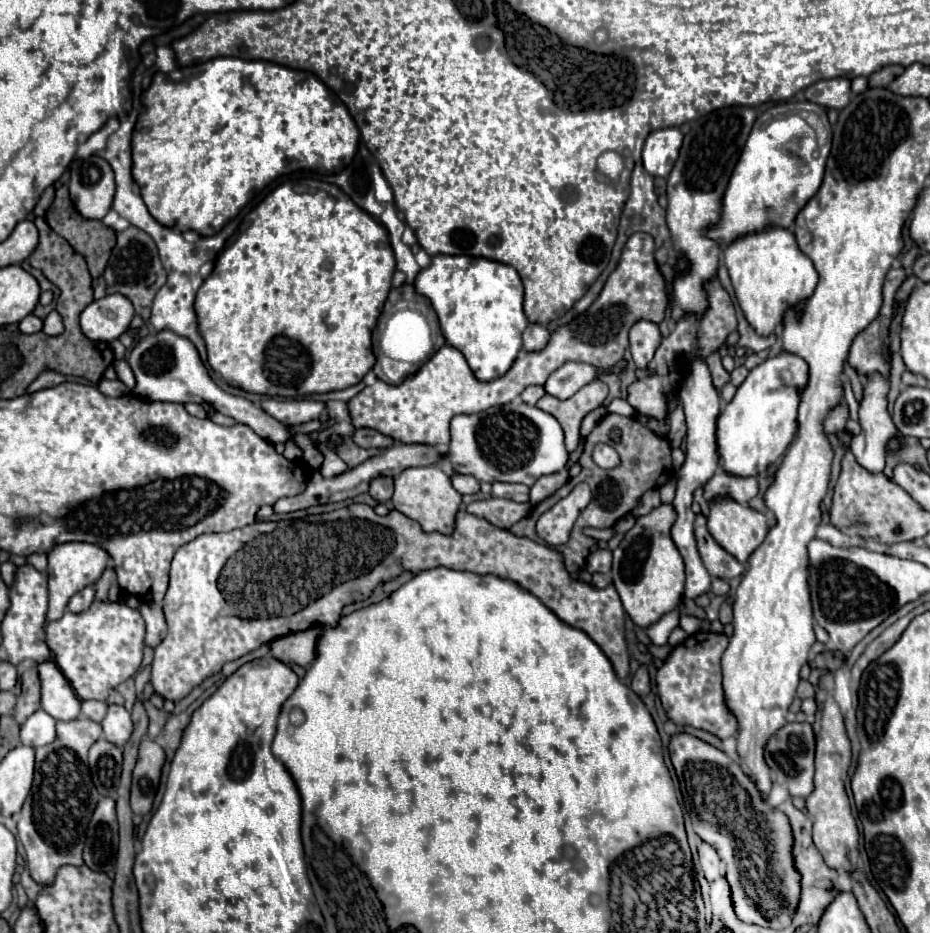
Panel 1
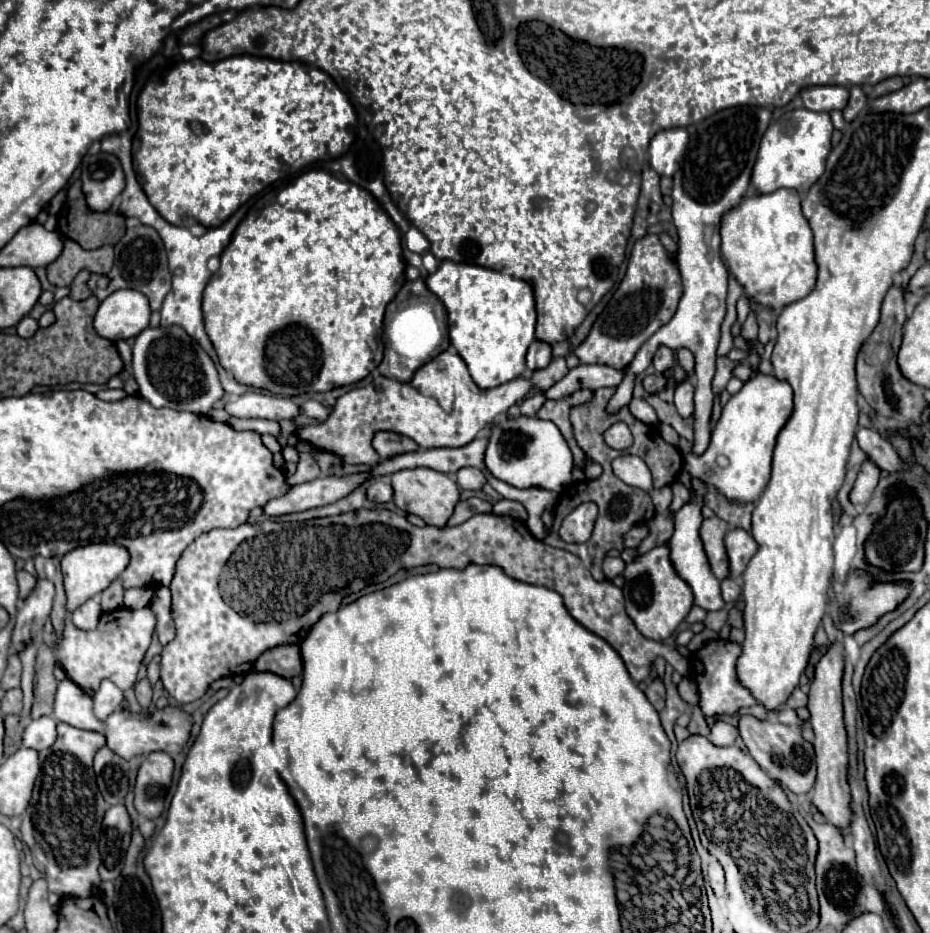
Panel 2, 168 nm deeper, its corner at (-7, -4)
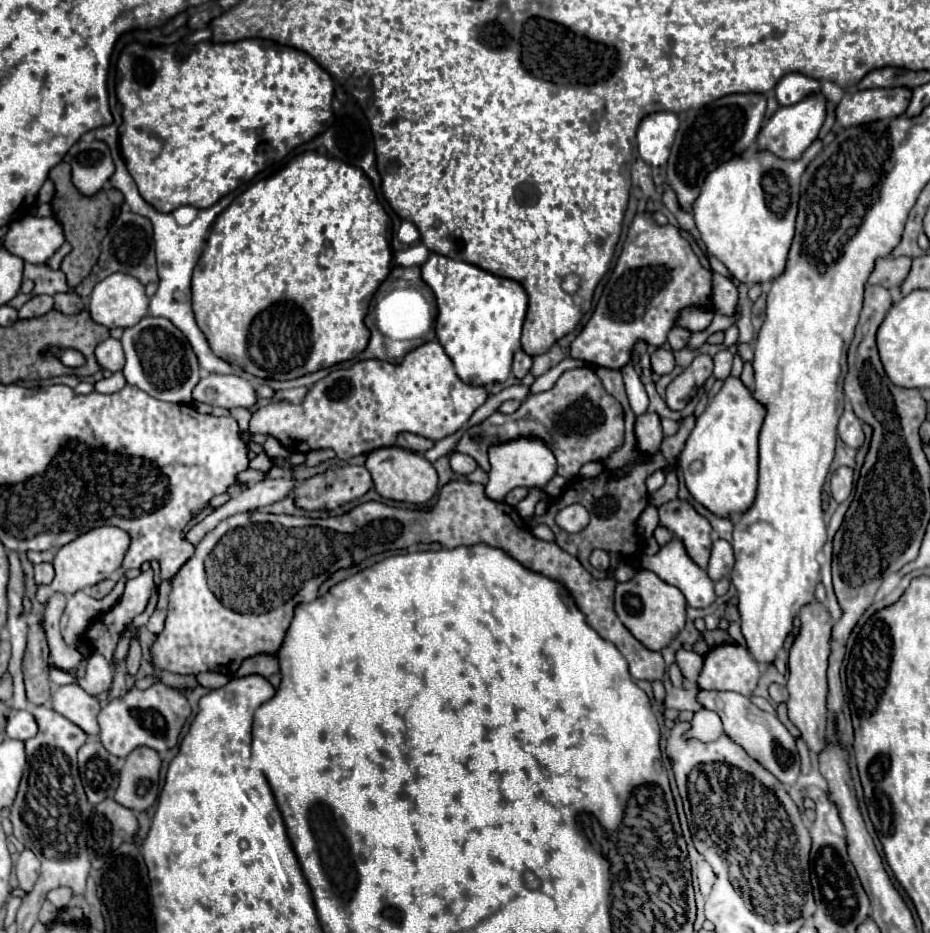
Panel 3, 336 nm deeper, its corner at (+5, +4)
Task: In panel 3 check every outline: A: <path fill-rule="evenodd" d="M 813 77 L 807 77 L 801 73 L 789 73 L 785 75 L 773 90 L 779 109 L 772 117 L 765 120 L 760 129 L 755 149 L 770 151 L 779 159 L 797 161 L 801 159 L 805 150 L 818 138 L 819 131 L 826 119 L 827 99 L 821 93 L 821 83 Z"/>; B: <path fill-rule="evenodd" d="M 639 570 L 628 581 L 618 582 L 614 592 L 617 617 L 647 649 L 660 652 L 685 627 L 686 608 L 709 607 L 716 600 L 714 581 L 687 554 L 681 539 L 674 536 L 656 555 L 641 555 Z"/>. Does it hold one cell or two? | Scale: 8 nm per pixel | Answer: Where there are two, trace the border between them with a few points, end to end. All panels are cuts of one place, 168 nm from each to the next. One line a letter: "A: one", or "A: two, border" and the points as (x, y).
A: two, border (819, 92), (809, 94), (803, 100), (793, 104), (780, 106)
B: two, border (639, 568), (643, 567), (652, 570), (666, 582), (673, 584), (680, 591), (688, 605)

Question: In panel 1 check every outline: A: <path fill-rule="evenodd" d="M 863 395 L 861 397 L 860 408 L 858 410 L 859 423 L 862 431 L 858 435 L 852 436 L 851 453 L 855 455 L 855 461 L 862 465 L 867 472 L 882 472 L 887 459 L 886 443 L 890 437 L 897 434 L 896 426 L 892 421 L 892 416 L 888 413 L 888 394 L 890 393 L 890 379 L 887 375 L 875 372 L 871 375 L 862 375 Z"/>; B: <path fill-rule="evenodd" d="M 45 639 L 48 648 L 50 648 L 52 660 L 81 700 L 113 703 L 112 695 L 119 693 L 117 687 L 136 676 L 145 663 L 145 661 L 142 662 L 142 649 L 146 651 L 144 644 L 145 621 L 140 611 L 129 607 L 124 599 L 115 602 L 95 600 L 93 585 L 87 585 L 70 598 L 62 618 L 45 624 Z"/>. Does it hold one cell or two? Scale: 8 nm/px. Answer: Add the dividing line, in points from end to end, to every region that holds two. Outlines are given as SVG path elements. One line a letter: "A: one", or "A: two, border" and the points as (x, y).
A: one
B: two, border (94, 599), (84, 610), (79, 612), (67, 610)

